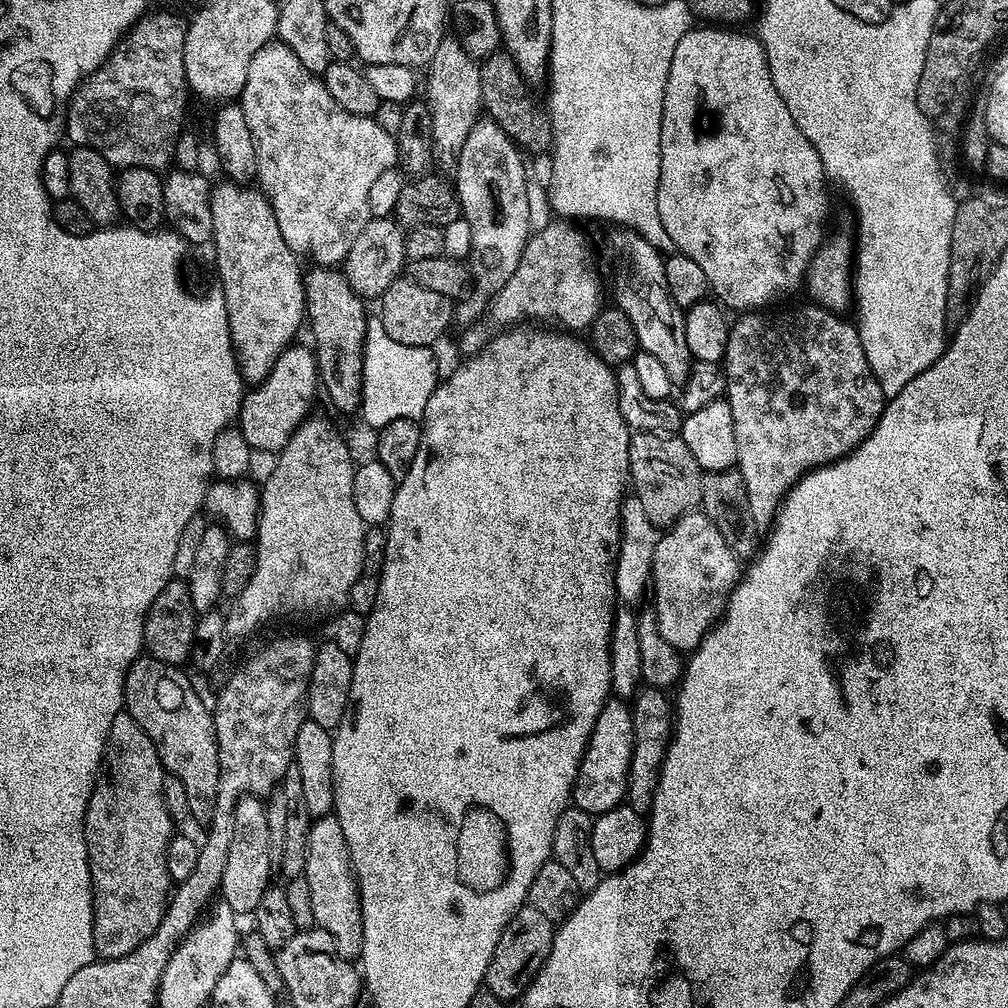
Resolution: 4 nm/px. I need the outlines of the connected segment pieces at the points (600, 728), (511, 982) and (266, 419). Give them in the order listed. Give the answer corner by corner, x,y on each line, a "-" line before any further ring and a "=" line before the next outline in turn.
610,698
602,706
592,727
584,757
580,759
571,803
593,818
606,810
621,807
628,791
628,767
634,746
634,726
631,707
623,699
=
531,906
518,909
510,922
506,922
502,938
498,938
498,946
494,946
494,954
486,966
483,987
489,988
499,1000
519,1000
546,962
555,936
554,921
546,918
546,914
541,914
537,908
=
290,346
285,350
263,383
255,385
254,390
245,391
244,401
240,403
240,415
238,417
240,433
246,438
248,445
257,453
272,452
271,454
278,454
284,449
286,442
290,442
292,431
313,411
312,403
316,400
316,388
318,392
316,357
311,347
296,347

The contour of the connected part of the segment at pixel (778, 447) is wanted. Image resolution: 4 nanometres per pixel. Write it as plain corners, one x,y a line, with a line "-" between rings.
811,306
812,308
796,308
793,312
776,312
773,316
764,310
748,310
743,313
740,321
733,323
728,330
726,354
722,361
724,377
728,383
726,399
730,406
730,414
734,418
734,442
736,443
735,467
742,474
742,482
746,482
746,498
750,502
752,522
757,529
764,530
771,525
780,501
787,496
793,484
813,468
821,468
823,464
831,464
841,456
847,456
852,449
857,448
874,430
878,418
884,413
886,397
878,386
870,366
866,362
866,354
862,350
860,334
855,323
844,321
841,315
826,308

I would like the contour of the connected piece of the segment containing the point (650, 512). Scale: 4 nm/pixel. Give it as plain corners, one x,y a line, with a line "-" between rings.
633,431
628,442
628,476
631,491
642,502
652,525
670,526
700,503
702,469
690,454
690,446
677,433

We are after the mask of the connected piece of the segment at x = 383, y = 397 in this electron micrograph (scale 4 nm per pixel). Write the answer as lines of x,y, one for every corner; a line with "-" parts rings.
378,318
368,321
368,333
364,335
364,369
362,370
362,398
358,409
364,415
366,423
372,430
379,430
398,418
419,421
426,410
426,402
430,402
430,394
438,383
436,376
436,356
431,347
402,346
402,342
394,342
390,334
386,334
386,326

